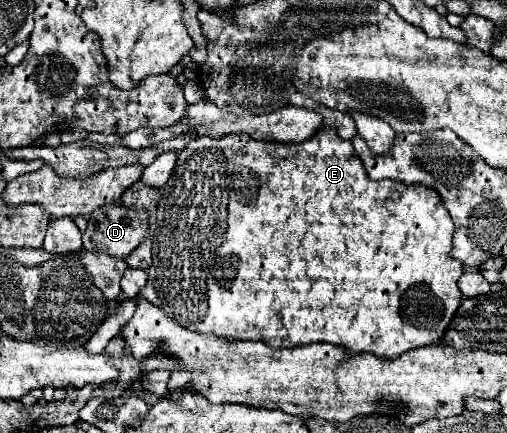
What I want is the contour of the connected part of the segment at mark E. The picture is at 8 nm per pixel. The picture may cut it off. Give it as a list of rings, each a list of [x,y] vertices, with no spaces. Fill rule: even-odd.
[[[321,127],[311,139],[305,139],[303,143],[278,143],[273,141],[257,141],[249,137],[246,133],[230,134],[215,140],[211,137],[195,137],[189,141],[189,145],[179,153],[177,157],[177,163],[175,163],[175,169],[169,177],[169,181],[165,183],[163,187],[163,197],[159,201],[159,209],[157,209],[157,217],[155,217],[155,227],[151,231],[151,239],[153,239],[153,265],[149,267],[147,275],[147,285],[145,289],[139,293],[139,299],[147,299],[149,303],[157,305],[159,309],[163,309],[169,319],[177,321],[181,327],[189,329],[189,331],[197,331],[197,333],[211,333],[211,335],[221,335],[221,337],[231,337],[231,339],[251,339],[251,341],[263,341],[267,343],[269,347],[273,349],[279,349],[279,347],[295,347],[295,345],[305,345],[305,343],[315,343],[315,341],[327,341],[327,343],[335,343],[335,345],[343,345],[347,347],[351,353],[359,353],[359,351],[367,351],[367,353],[373,353],[377,357],[387,357],[387,359],[393,359],[393,357],[399,357],[401,353],[409,351],[409,349],[417,349],[417,347],[425,347],[425,345],[433,345],[439,341],[439,337],[443,335],[443,331],[447,329],[453,313],[457,311],[457,307],[461,305],[461,291],[457,287],[457,279],[463,275],[463,263],[459,259],[453,259],[451,257],[451,239],[453,239],[453,221],[451,221],[451,215],[449,211],[445,211],[445,205],[441,203],[441,197],[437,197],[437,191],[433,191],[431,187],[425,187],[425,185],[405,185],[401,181],[371,181],[365,173],[365,167],[361,163],[361,159],[357,157],[357,153],[353,151],[353,145],[351,141],[345,141],[345,139],[339,139],[337,131],[335,129],[325,129]],[[319,135],[331,135],[331,139],[319,139]],[[225,189],[229,191],[229,205],[227,205],[227,219],[225,219]]]

